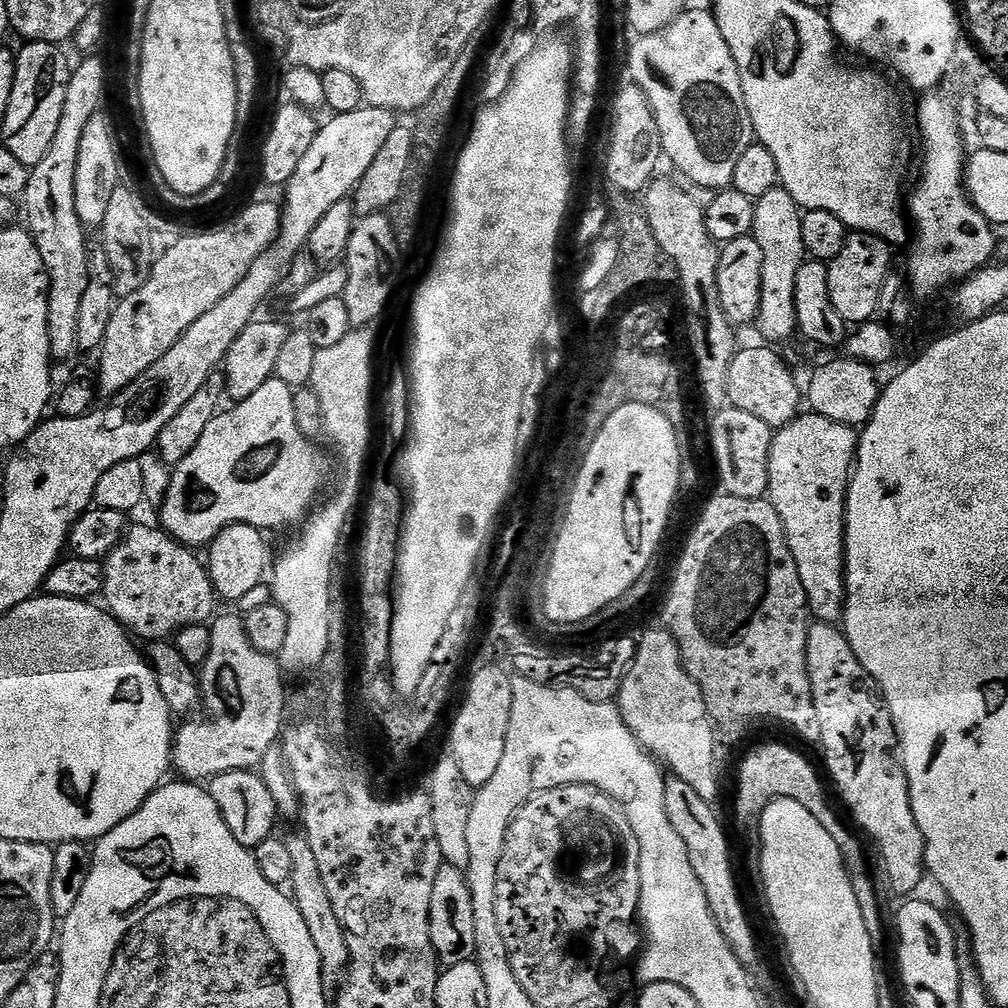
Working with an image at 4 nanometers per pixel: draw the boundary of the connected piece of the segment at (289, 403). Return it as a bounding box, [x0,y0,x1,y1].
[159,379,328,550]

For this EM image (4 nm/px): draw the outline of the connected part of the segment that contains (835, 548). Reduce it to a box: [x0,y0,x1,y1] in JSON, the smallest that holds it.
[767,414,858,622]

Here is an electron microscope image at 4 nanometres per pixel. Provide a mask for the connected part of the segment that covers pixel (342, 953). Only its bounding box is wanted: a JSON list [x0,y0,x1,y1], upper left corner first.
[286,834,348,986]

